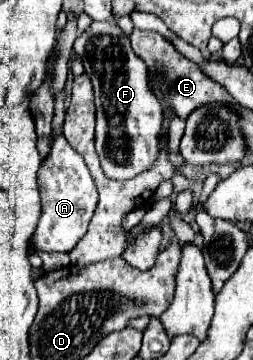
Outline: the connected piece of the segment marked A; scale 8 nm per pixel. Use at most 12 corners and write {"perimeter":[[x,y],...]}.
{"perimeter":[[59,128],[39,168],[33,248],[71,252],[95,182]]}

